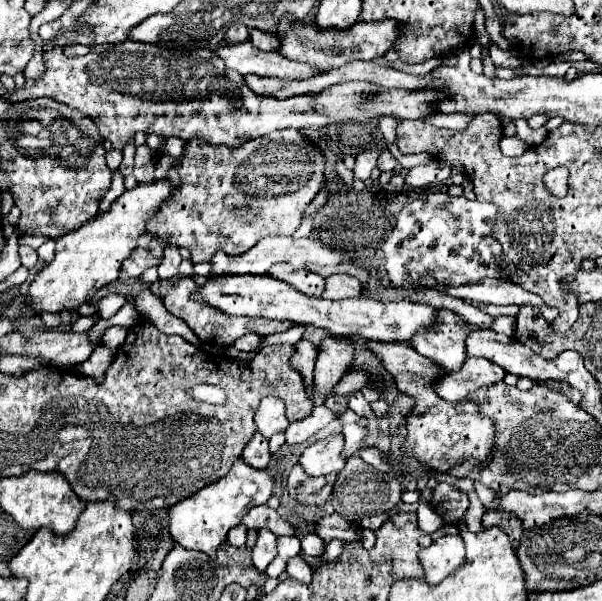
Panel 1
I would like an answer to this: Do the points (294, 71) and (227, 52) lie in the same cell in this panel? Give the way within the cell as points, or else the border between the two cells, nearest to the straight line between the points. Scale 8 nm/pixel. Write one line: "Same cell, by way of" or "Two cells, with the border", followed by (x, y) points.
Same cell, by way of (260, 62)

